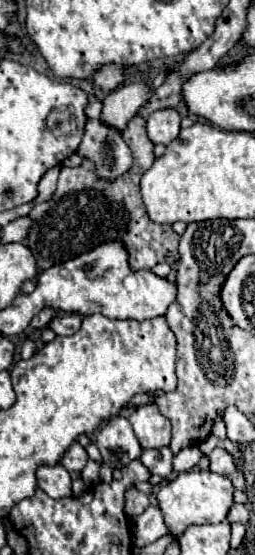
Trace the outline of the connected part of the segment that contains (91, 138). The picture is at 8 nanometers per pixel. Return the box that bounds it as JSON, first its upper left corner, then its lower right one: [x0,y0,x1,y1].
[77,119,133,181]

